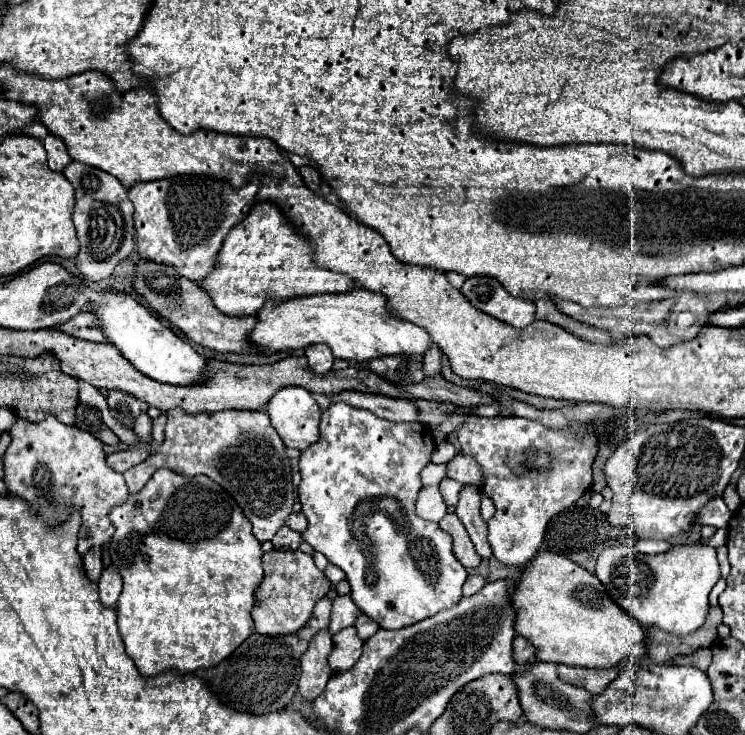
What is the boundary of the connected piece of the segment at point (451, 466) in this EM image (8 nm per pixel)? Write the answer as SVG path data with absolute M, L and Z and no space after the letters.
M461 452L456 454L456 458L452 462L446 464L448 466L448 478L462 482L462 484L470 484L470 486L482 486L484 476L480 474L480 466L478 462L470 456L466 456Z

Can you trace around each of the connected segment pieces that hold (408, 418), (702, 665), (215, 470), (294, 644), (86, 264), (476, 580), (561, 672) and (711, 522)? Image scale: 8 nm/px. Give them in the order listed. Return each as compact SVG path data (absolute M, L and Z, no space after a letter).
M346 392L344 396L332 396L330 402L346 402L356 408L370 410L372 414L394 422L418 422L418 408L412 400L388 398L388 396L364 396L360 392Z
M702 648L700 652L694 652L690 656L676 656L676 658L672 658L672 664L680 664L680 666L688 664L688 666L694 666L694 668L704 672L708 668L710 660L712 660L712 652L708 648Z
M182 408L168 410L164 440L144 462L124 472L128 492L144 488L158 468L168 468L182 476L208 476L220 484L238 502L246 518L252 522L252 534L258 542L272 540L276 530L284 526L292 504L296 502L292 486L292 468L286 446L272 428L266 410L220 410L190 414Z
M322 598L298 634L282 634L282 636L264 636L264 634L250 634L226 660L218 666L208 668L204 678L210 682L212 692L230 708L234 710L248 710L252 714L268 714L282 710L290 704L298 678L300 678L300 656L306 652L308 642L320 630L328 628L332 602Z
M70 162L62 172L74 186L76 206L74 206L74 226L80 240L80 250L76 254L76 268L90 280L106 280L114 272L116 264L130 256L134 250L134 222L132 222L132 202L128 198L128 188L120 184L108 172L100 168L84 166L80 162Z
M478 574L468 576L468 580L464 582L464 596L472 596L472 594L476 594L484 584L486 584L486 580L484 580L482 576L478 576Z
M622 662L622 664L618 664L616 668L610 668L610 670L596 670L596 668L580 668L580 666L560 664L556 668L556 672L558 672L558 678L564 680L564 682L578 686L578 688L584 688L590 694L600 694L626 666L628 664Z
M720 496L708 500L708 504L704 504L704 508L700 508L698 514L694 516L694 524L714 526L722 530L728 528L728 506Z

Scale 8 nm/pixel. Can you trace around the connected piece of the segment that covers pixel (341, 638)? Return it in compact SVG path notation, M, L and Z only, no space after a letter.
M350 626L350 628L344 628L342 632L334 634L332 636L332 652L328 656L328 662L330 662L330 668L334 672L340 672L340 670L348 670L352 668L352 662L356 662L362 654L362 640L358 638L356 634L356 628Z

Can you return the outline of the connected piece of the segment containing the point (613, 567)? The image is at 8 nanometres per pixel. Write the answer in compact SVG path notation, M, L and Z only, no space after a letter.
M702 542L678 544L652 556L614 544L600 552L594 574L606 586L610 598L634 614L642 626L658 626L670 634L686 636L704 624L708 594L720 578L720 566L716 550Z

